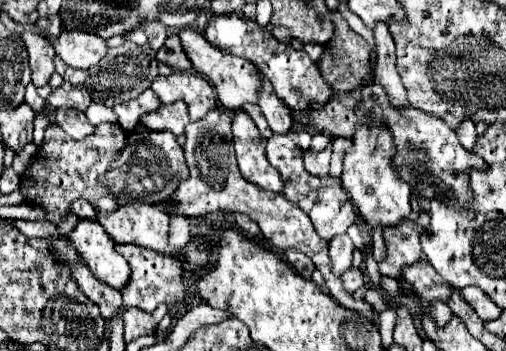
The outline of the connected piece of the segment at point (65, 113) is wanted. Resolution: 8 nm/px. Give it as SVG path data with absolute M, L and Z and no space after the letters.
M59 108L55 112L55 122L71 136L71 138L83 138L93 130L93 126L87 122L85 114L71 110L71 108Z

